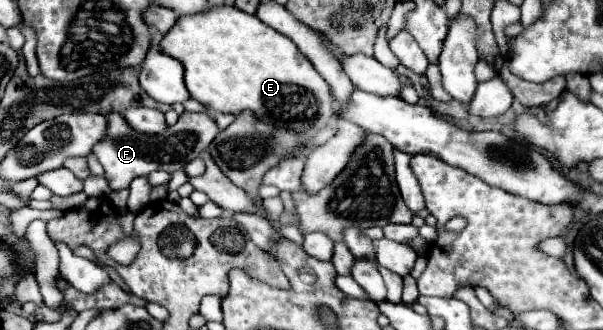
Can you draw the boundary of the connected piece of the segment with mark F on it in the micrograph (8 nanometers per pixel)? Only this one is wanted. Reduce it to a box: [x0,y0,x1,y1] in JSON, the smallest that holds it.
[94,113,218,191]

